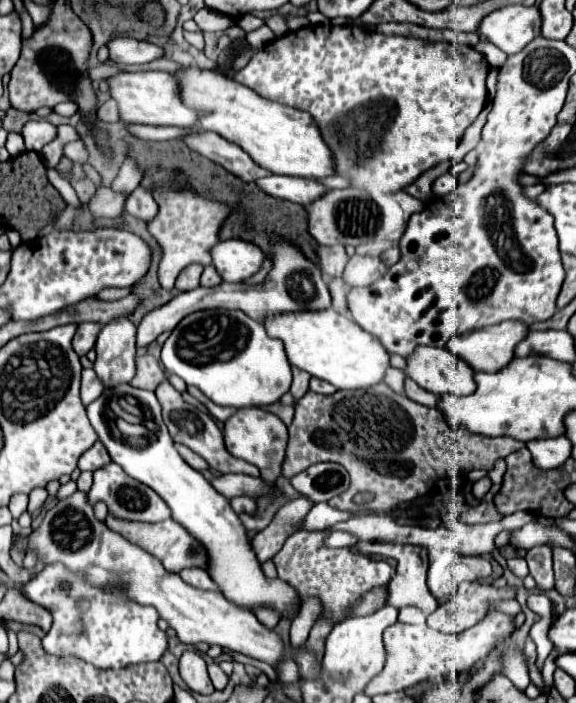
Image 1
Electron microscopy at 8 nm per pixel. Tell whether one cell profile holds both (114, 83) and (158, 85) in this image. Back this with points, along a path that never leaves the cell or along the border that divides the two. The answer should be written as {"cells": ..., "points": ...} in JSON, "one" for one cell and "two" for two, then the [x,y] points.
{"cells":"one","points":[[141,81]]}

